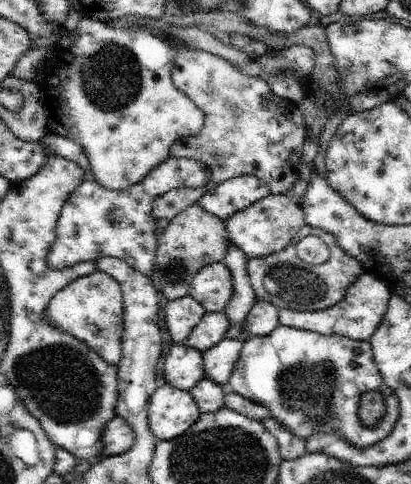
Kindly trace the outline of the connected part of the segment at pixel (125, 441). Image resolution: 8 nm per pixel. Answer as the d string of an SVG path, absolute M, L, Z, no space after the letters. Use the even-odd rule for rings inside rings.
M112 418L102 432L102 458L117 457L128 451L135 442L135 435L124 418Z

